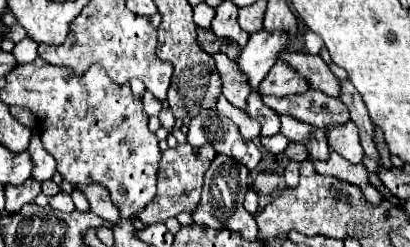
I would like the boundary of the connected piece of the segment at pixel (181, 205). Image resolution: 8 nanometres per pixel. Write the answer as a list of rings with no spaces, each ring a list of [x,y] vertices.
[[[188,143],[178,145],[174,149],[166,149],[160,159],[160,171],[158,171],[158,193],[156,197],[138,213],[138,219],[142,223],[164,223],[166,219],[178,215],[178,213],[192,213],[200,201],[200,191],[204,183],[204,173],[208,171],[212,159],[216,157],[216,151],[210,143],[202,145],[200,149],[190,147]]]

